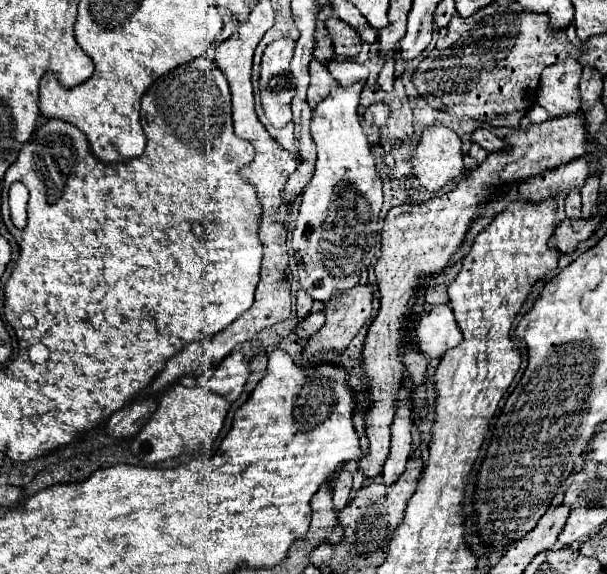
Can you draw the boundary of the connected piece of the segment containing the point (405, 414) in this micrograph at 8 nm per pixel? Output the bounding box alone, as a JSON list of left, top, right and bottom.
[382,388,414,488]

